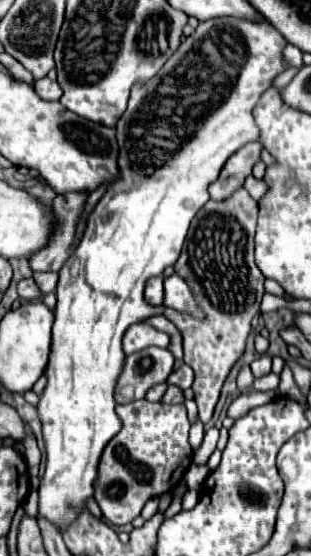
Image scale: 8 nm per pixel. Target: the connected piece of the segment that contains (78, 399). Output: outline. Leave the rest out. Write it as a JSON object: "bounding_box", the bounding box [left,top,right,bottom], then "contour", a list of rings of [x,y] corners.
{"bounding_box":[37,18,289,534],"contour":[[[237,18],[201,22],[147,84],[131,90],[129,106],[115,126],[123,182],[105,190],[89,214],[79,246],[59,272],[53,344],[45,370],[47,386],[37,404],[47,454],[47,468],[39,484],[37,520],[49,520],[61,534],[87,510],[87,500],[95,494],[103,448],[121,430],[121,420],[115,412],[115,386],[125,364],[121,338],[131,324],[143,322],[163,310],[143,300],[145,282],[161,276],[167,266],[177,262],[193,216],[209,200],[207,186],[219,176],[231,154],[257,140],[259,130],[251,112],[261,94],[271,86],[271,80],[289,68],[281,58],[285,44],[287,40],[267,22],[257,24]]]}

